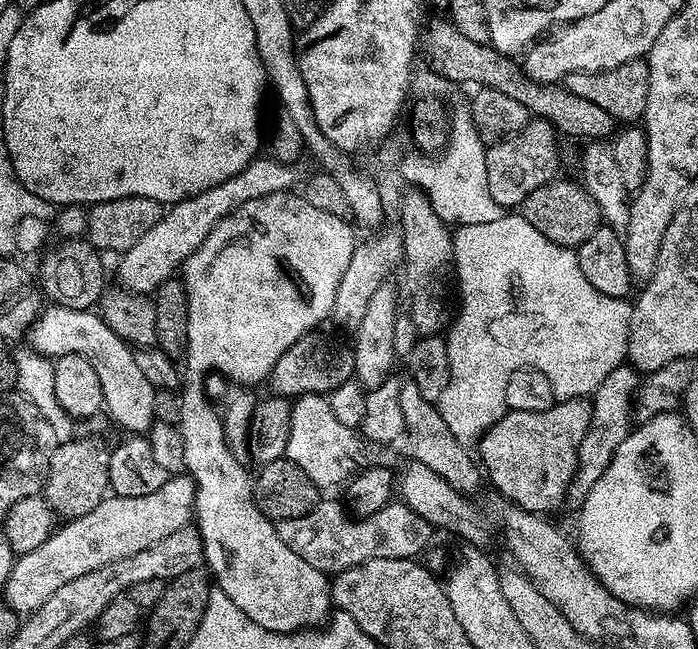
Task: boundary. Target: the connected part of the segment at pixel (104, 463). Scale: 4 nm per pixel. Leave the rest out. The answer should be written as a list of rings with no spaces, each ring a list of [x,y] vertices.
[[[73,438],[57,443],[50,458],[48,479],[44,481],[42,495],[57,517],[65,521],[77,520],[82,514],[90,514],[109,495],[109,453],[96,440]]]

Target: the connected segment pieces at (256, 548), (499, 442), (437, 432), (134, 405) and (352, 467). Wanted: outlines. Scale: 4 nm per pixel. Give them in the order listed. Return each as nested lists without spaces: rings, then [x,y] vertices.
[[[289,190],[246,202],[219,220],[206,242],[202,242],[182,265],[182,283],[188,303],[186,361],[189,376],[187,372],[187,383],[179,393],[182,418],[178,427],[182,446],[186,446],[186,472],[196,484],[194,527],[204,544],[204,564],[215,587],[224,592],[250,622],[271,632],[319,629],[334,608],[332,586],[325,573],[310,566],[306,558],[298,558],[298,554],[278,538],[276,524],[261,514],[252,496],[253,477],[240,465],[236,457],[239,455],[225,438],[223,419],[218,415],[217,405],[204,391],[203,383],[209,374],[219,374],[236,386],[267,381],[278,358],[282,358],[294,342],[319,329],[316,327],[332,315],[334,294],[338,294],[338,282],[342,282],[342,274],[346,274],[346,266],[350,266],[358,236],[352,233],[353,225],[344,216],[318,210],[304,195],[294,193]]]
[[[591,399],[561,400],[550,406],[550,410],[527,412],[526,410],[507,411],[504,417],[480,437],[478,441],[479,463],[486,473],[486,480],[500,491],[499,495],[526,512],[552,514],[555,508],[565,507],[568,488],[578,466],[578,450],[582,446],[582,438],[586,438],[586,430],[592,417]]]
[[[410,378],[401,383],[399,401],[404,422],[404,439],[401,439],[396,446],[399,452],[406,456],[405,459],[413,463],[429,466],[430,470],[434,470],[447,484],[454,489],[458,489],[464,495],[473,495],[472,492],[477,490],[480,480],[482,482],[481,467],[477,464],[475,457],[468,454],[469,449],[460,444],[454,434],[451,433],[450,426],[442,419],[439,407],[433,401],[424,399],[422,394],[418,393],[417,384]]]
[[[49,303],[30,329],[31,351],[41,356],[55,358],[76,352],[94,366],[98,382],[102,382],[104,408],[112,420],[128,434],[146,434],[156,423],[154,398],[158,389],[150,386],[146,374],[142,374],[136,361],[136,352],[110,326],[103,316],[89,309],[67,309],[66,306]]]
[[[327,395],[295,397],[292,404],[290,436],[286,442],[284,456],[294,462],[321,490],[332,488],[335,484],[343,485],[357,471],[356,459],[360,456],[362,440],[353,429],[338,422],[332,401]]]

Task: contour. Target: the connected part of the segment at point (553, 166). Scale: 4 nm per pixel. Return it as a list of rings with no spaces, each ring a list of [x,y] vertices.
[[[529,119],[521,132],[500,140],[497,144],[487,145],[486,154],[486,186],[490,186],[490,198],[498,202],[506,210],[516,210],[524,203],[524,199],[538,186],[557,179],[560,168],[560,144],[558,133],[547,120]]]

